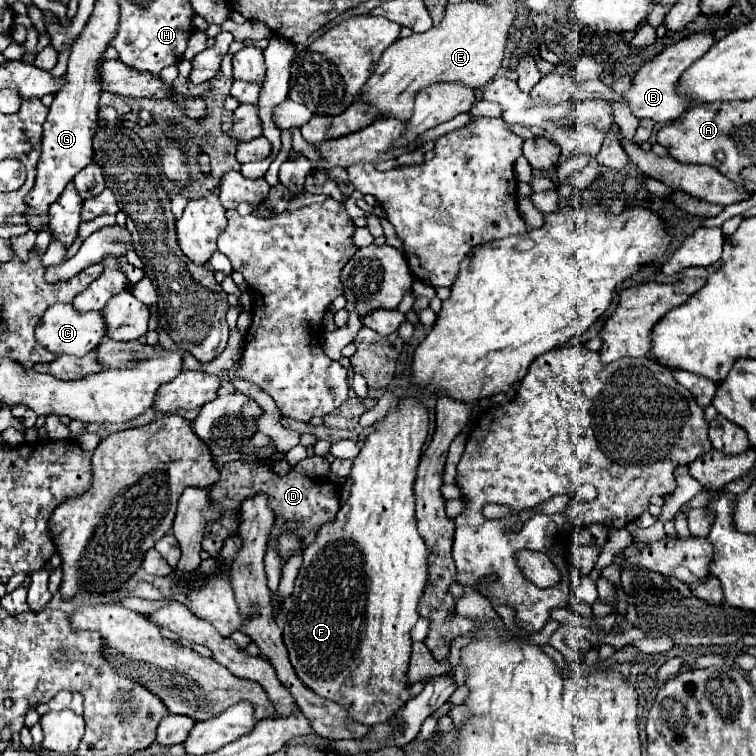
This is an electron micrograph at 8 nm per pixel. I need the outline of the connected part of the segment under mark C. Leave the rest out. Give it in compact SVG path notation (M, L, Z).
M54 304L44 312L44 318L40 320L36 328L38 342L56 354L72 354L72 356L86 356L88 352L96 350L100 342L106 338L106 322L102 322L102 312L76 312L72 304Z

